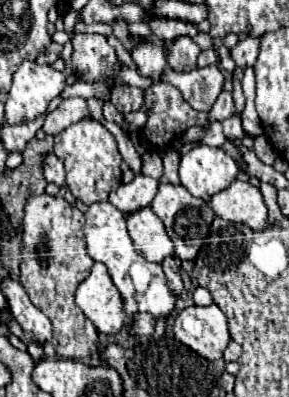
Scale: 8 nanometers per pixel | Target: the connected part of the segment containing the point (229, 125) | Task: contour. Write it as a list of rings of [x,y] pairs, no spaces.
[[[238,112],[234,116],[230,116],[230,118],[226,118],[222,122],[222,128],[224,128],[226,138],[244,138],[244,130],[242,130],[242,122],[240,122]]]

